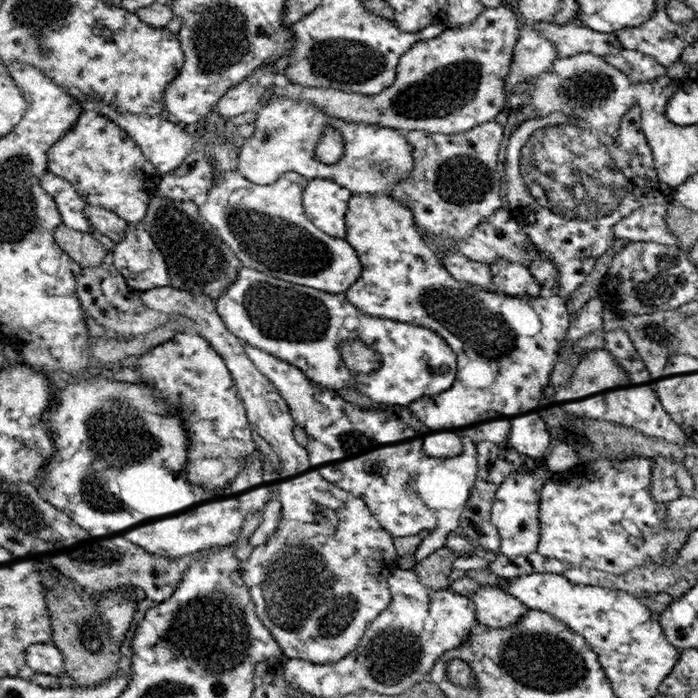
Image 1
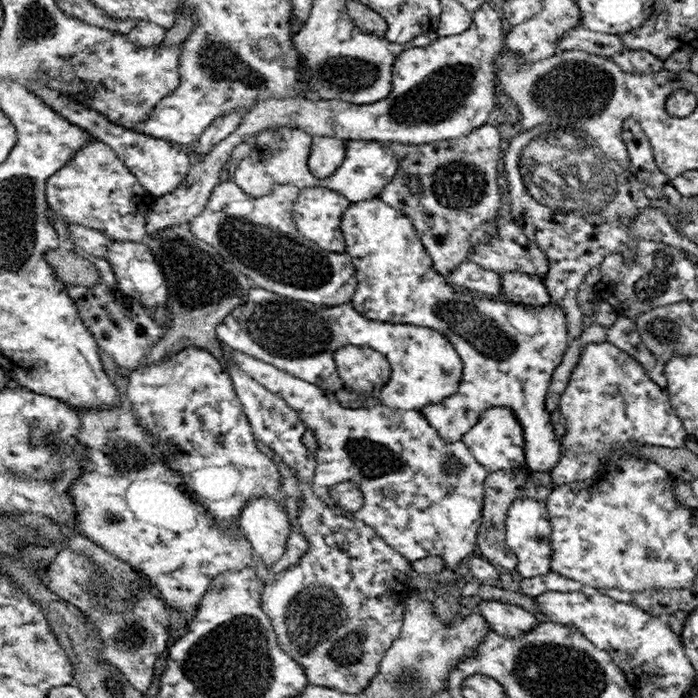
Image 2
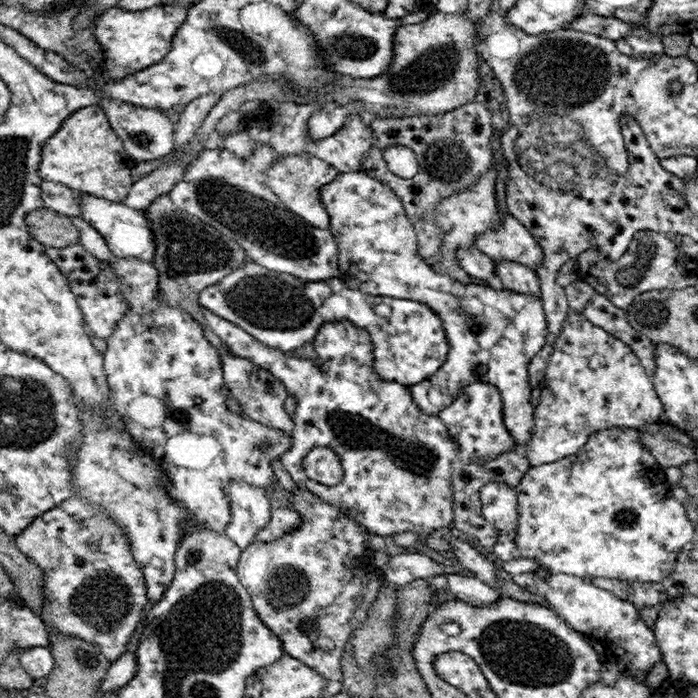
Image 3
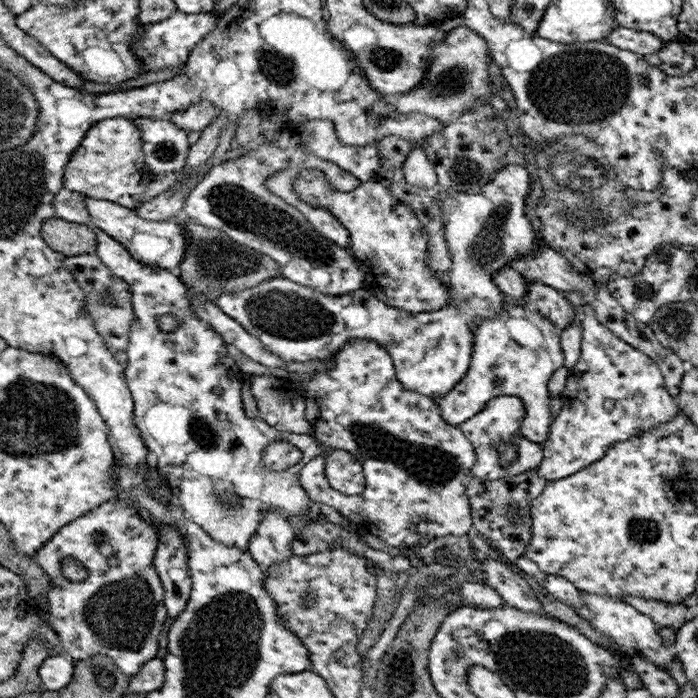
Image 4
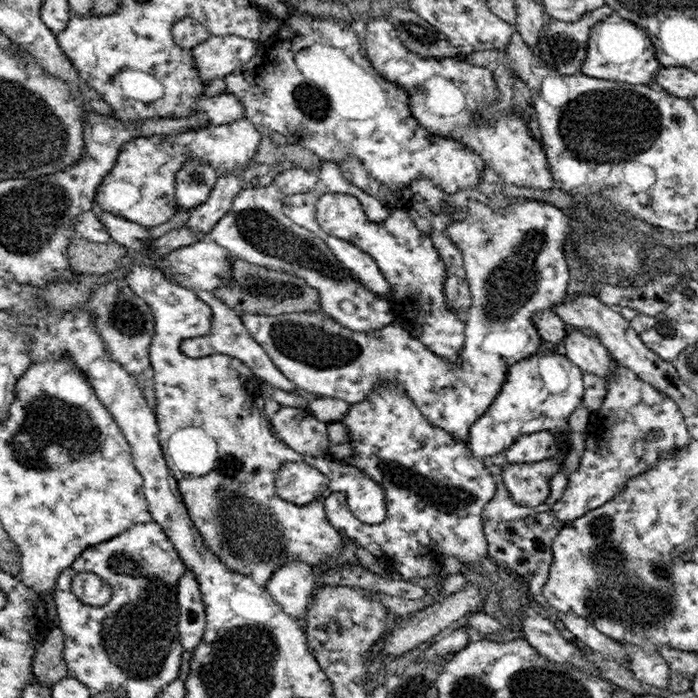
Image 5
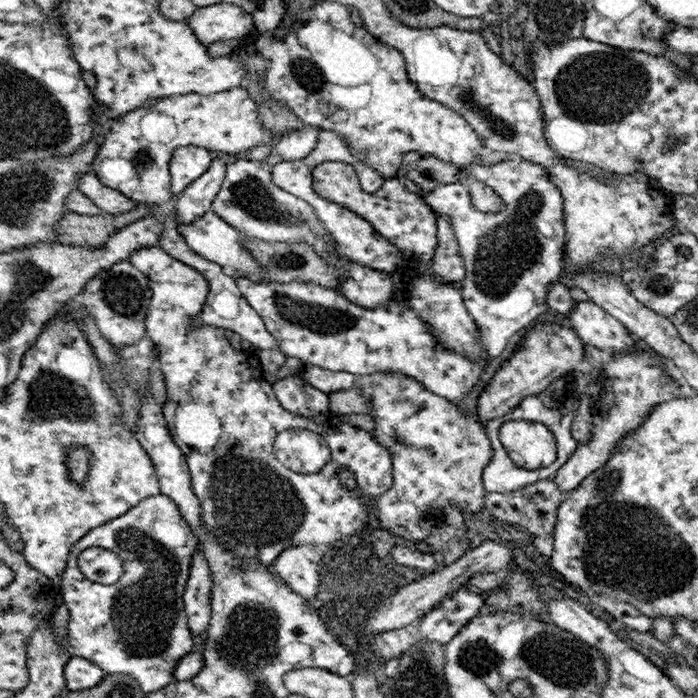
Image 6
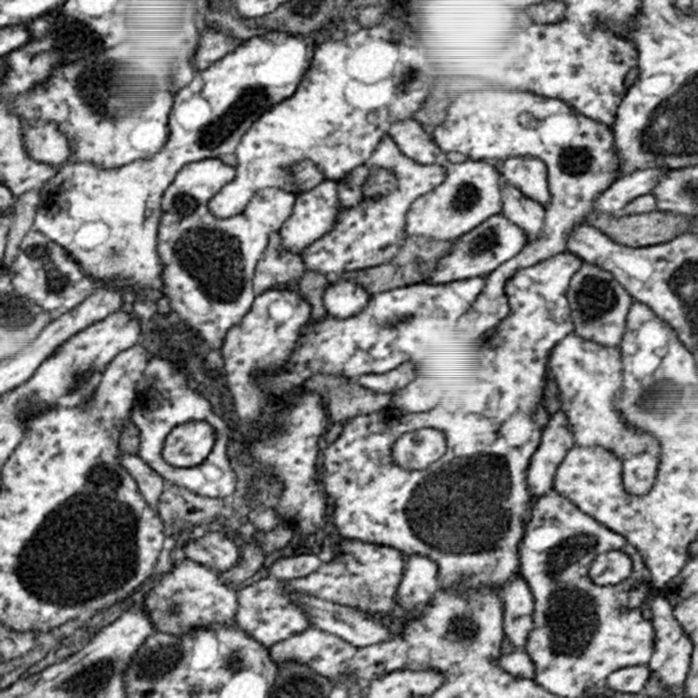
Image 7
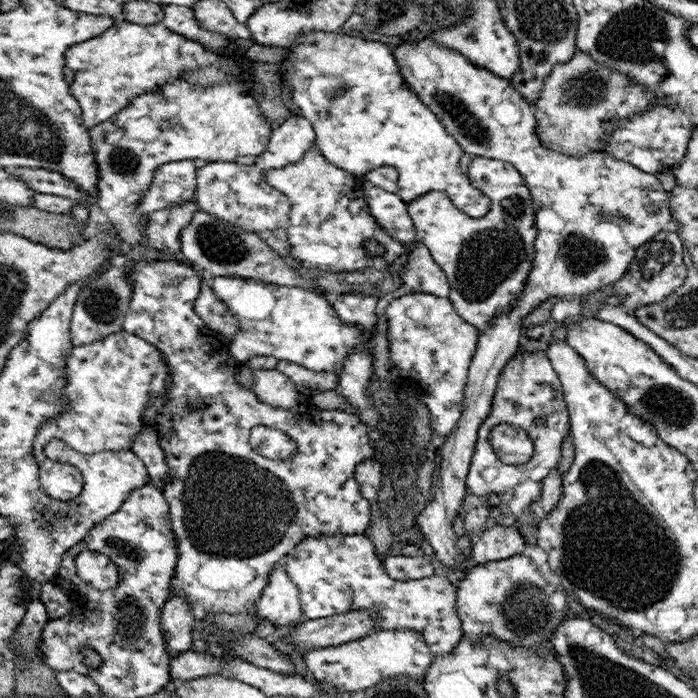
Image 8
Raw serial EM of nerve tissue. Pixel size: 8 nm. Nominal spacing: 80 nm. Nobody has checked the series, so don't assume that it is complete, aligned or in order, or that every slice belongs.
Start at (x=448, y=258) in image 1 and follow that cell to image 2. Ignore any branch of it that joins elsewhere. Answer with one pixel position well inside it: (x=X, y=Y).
(x=471, y=276)

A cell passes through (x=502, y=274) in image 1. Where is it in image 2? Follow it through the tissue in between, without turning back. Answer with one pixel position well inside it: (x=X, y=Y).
(x=524, y=289)

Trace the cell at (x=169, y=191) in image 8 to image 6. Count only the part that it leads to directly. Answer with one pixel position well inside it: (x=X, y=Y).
(x=189, y=164)

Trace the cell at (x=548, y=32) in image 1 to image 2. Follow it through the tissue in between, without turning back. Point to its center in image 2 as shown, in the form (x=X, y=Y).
(x=580, y=39)

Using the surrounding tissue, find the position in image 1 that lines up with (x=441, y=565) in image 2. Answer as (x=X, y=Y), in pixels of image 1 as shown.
(x=428, y=543)

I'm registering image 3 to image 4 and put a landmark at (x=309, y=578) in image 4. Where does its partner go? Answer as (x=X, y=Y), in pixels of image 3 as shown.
(x=292, y=567)

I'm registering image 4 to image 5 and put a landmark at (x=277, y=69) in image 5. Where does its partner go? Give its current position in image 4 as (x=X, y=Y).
(x=245, y=42)

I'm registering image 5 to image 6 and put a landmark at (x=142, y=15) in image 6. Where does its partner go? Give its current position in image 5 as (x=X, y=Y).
(x=154, y=41)

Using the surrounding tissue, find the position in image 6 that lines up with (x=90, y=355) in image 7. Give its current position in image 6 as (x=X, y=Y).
(x=628, y=354)

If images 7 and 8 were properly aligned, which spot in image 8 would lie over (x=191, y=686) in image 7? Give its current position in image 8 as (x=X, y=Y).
(x=506, y=686)

